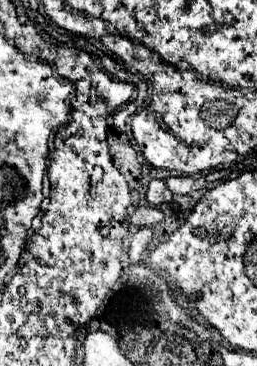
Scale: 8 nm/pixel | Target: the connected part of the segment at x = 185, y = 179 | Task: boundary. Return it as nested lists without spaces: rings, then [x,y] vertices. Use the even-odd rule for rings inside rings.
[[[175,176],[175,178],[167,178],[165,186],[173,192],[173,194],[189,194],[191,190],[197,188],[197,180],[189,178],[189,176]]]

